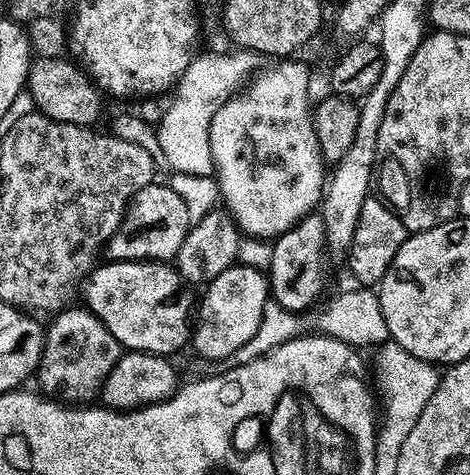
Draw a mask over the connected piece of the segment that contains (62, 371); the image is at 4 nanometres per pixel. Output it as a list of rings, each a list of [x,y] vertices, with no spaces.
[[[68,306],[45,328],[43,353],[37,369],[38,387],[48,397],[71,406],[83,406],[100,395],[111,368],[119,361],[121,346],[113,334],[86,307]]]

